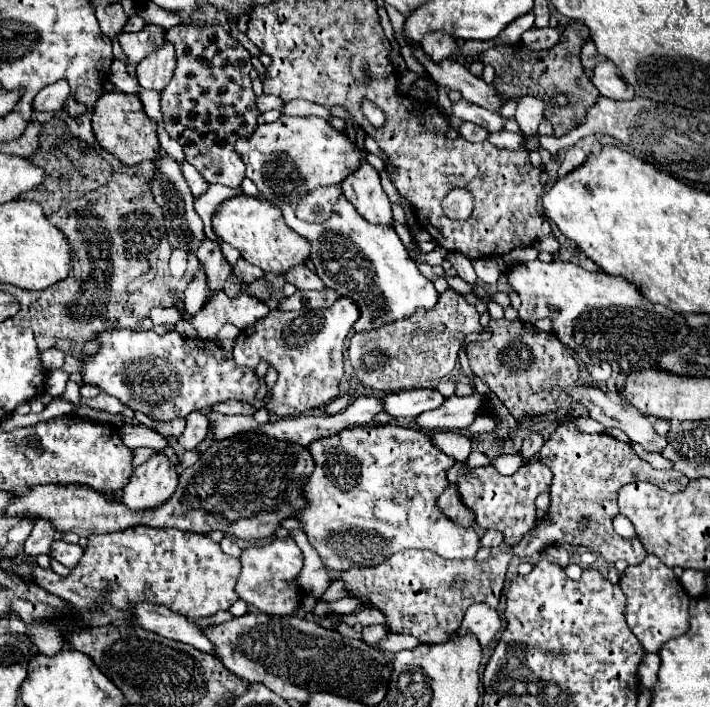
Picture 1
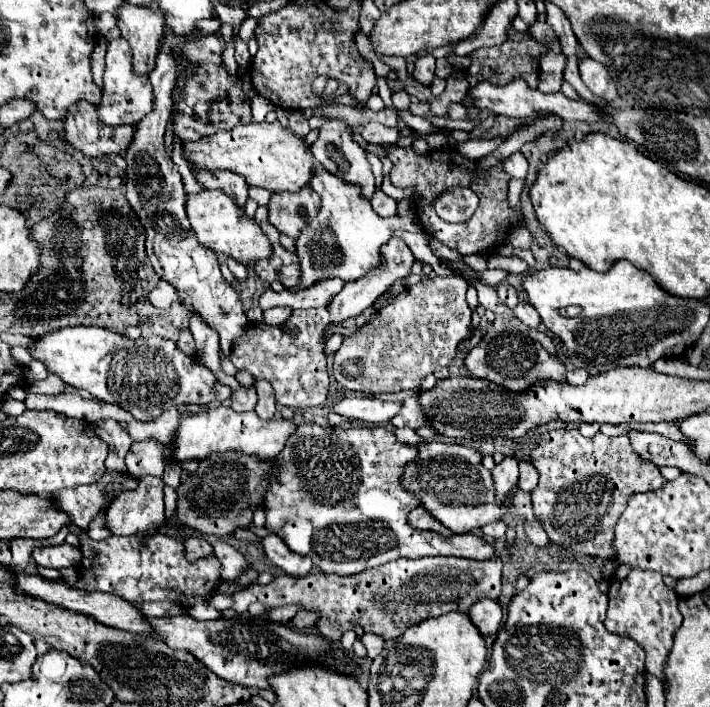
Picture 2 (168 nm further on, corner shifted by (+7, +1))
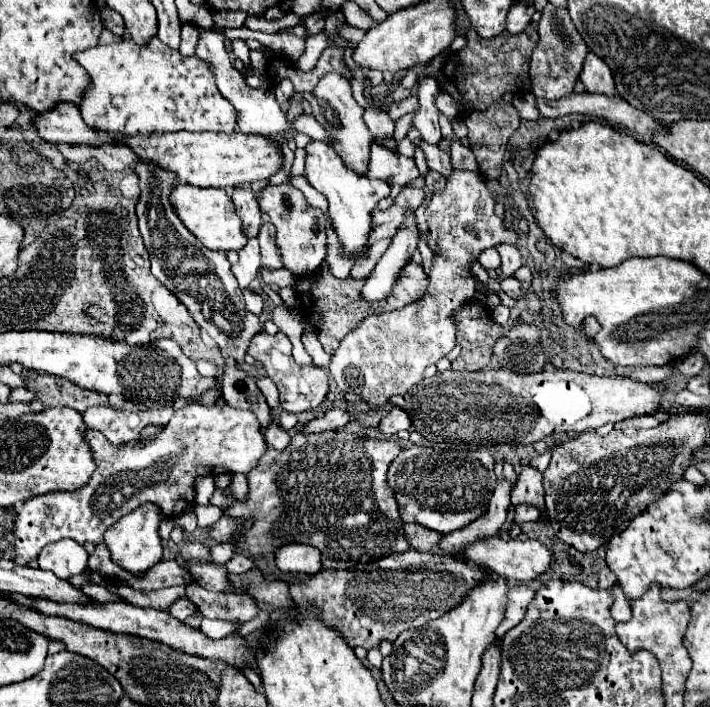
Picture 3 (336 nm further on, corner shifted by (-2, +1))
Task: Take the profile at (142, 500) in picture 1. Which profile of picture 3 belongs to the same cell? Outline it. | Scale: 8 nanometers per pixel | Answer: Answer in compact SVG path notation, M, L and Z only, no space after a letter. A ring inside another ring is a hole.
M140 506L126 518L120 518L118 526L112 526L110 530L106 530L106 538L104 538L104 544L110 552L112 562L134 576L144 574L154 564L158 564L162 558L162 540L158 536L160 522L162 520L158 518L158 510L154 510L154 506Z

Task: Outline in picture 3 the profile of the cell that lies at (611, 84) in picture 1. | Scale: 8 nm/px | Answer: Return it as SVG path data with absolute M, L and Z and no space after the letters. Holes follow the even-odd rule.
M594 52L586 54L586 62L584 62L584 68L580 72L580 80L582 80L582 84L586 86L588 92L606 94L606 96L616 94L614 78L610 74L610 68Z

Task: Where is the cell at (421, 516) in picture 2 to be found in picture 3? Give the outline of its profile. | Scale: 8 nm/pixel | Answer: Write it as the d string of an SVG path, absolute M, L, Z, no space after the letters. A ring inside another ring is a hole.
M404 524L404 536L410 542L410 546L420 552L434 552L438 538L442 538L442 534L434 530L426 530L424 526L418 524Z

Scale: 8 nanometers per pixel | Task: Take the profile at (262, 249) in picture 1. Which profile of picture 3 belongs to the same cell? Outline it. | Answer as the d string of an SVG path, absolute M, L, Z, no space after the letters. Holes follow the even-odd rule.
M176 184L170 192L170 204L174 208L174 212L178 214L178 218L182 220L182 224L210 250L240 250L248 238L242 234L240 230L240 218L234 212L234 204L230 200L230 196L224 190L218 188L198 188L198 186L184 186L184 184Z

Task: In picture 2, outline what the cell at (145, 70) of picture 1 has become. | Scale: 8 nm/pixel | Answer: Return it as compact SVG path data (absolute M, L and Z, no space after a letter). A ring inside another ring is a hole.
M125 2L117 12L121 36L133 50L133 74L149 76L155 68L159 46L165 40L165 16Z

